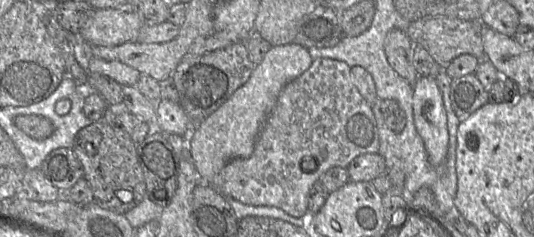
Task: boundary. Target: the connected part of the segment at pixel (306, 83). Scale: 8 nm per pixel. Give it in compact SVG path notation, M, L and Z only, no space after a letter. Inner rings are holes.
M318 58L304 73L283 87L262 126L253 153L247 158L229 161L208 185L224 197L231 197L242 204L277 207L292 217L302 218L308 212L308 194L315 182L330 168L347 169L357 156L378 153L379 145L372 108L355 87L350 67L343 61Z

